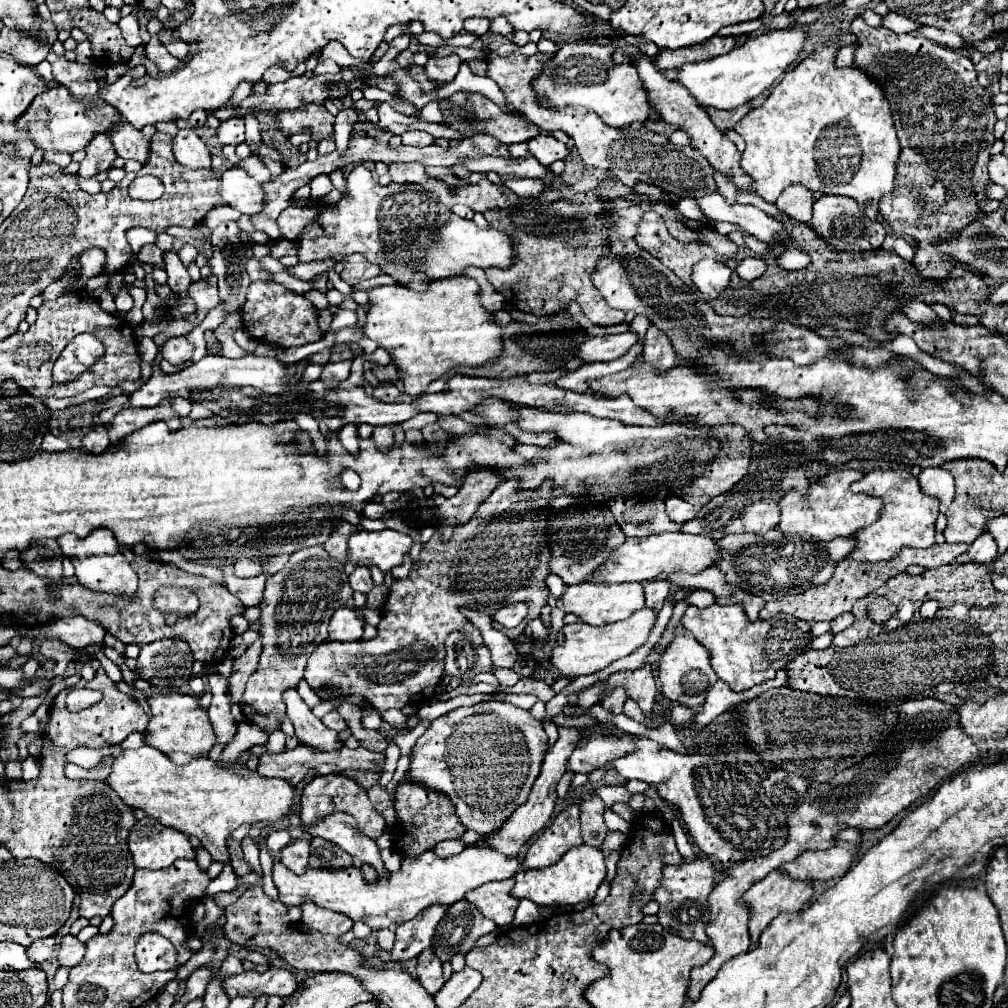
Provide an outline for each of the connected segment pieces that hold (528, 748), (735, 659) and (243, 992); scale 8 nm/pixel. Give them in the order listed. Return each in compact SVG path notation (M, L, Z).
M484 701L472 707L458 707L432 721L432 727L416 741L410 751L410 767L406 771L406 781L414 785L424 785L426 789L444 793L454 805L460 823L480 835L490 835L500 829L504 819L528 799L530 787L540 773L540 765L546 753L546 733L542 723L536 721L526 709L514 707L510 703Z
M714 603L704 609L690 605L684 613L682 623L704 647L708 647L712 655L712 669L722 681L730 685L732 691L746 691L754 685L774 679L776 671L786 667L794 657L802 655L812 639L810 623L802 619L800 621L790 619L790 615L768 621L762 619L750 621L746 617L742 603L734 605Z
M270 967L266 973L244 971L224 981L228 997L258 997L258 995L290 995L298 987L298 979L290 969Z

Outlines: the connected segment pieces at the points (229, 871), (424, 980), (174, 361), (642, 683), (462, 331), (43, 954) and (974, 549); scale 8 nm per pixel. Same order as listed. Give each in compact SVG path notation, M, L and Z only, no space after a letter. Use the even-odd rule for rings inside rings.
M226 863L222 873L210 883L210 887L206 888L206 896L214 896L216 893L232 891L236 887L236 883L238 883L238 877L234 875L232 865Z
M426 949L422 951L422 955L418 955L416 969L418 969L418 981L422 983L426 993L436 995L444 985L444 979L442 979L442 961L432 953L432 949Z
M172 337L161 347L162 357L174 367L180 363L186 363L192 357L194 345L186 341L186 337Z
M650 665L642 669L634 669L634 671L618 671L610 675L604 681L602 697L606 697L610 691L618 687L626 689L628 697L640 705L644 715L652 713L652 703L656 701L656 683L654 683L654 677L650 675Z
M451 277L430 283L426 291L414 291L402 285L382 285L368 291L368 311L366 325L362 327L366 337L378 343L378 347L386 349L392 357L392 363L398 365L402 373L402 385L406 393L418 397L424 393L426 385L446 371L458 365L478 367L486 361L494 361L502 351L502 329L492 323L492 315L478 303L474 293L474 283L466 277Z
M52 935L52 937L44 937L36 943L32 943L28 947L28 955L34 963L44 963L46 959L50 959L56 953L56 949L58 949L58 939L56 939L56 935Z
M982 533L974 543L970 543L966 555L974 563L986 563L986 561L992 561L998 555L998 547L988 533Z

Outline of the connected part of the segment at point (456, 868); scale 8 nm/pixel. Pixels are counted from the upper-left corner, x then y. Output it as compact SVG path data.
M466 847L460 855L440 859L432 851L422 853L420 857L402 859L402 869L390 873L388 877L378 879L374 885L364 881L364 875L356 867L340 871L308 869L304 875L290 873L282 863L274 863L274 883L280 891L280 901L286 905L300 905L306 897L326 907L348 915L352 921L364 921L370 929L386 929L390 923L404 923L414 919L426 907L434 903L448 903L464 899L466 891L472 891L488 881L502 881L512 877L520 869L520 859L506 859L502 853L488 847Z

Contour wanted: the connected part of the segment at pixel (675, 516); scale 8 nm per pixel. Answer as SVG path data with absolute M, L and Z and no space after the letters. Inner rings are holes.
M670 495L666 497L666 513L672 521L676 523L686 523L694 519L694 515L702 509L702 505L690 505L690 503L680 503L680 497Z

